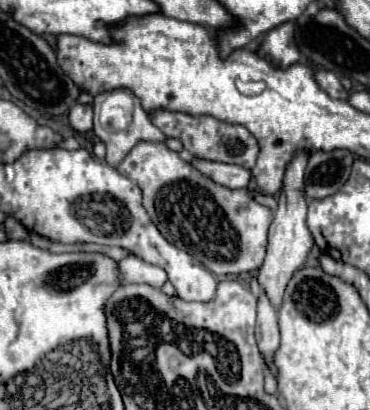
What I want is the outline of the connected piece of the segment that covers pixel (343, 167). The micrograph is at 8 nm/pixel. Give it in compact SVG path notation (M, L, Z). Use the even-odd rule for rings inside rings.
M347 149L331 153L317 151L309 157L305 169L305 195L309 199L325 199L345 185L353 165L353 155Z

